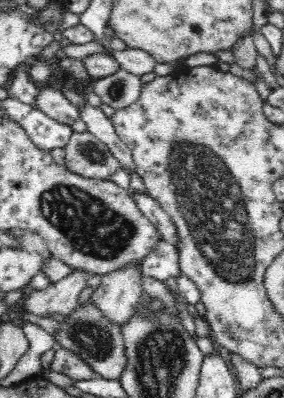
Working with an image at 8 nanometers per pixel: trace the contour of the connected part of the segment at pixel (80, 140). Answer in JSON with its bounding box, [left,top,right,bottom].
[64,131,120,179]

